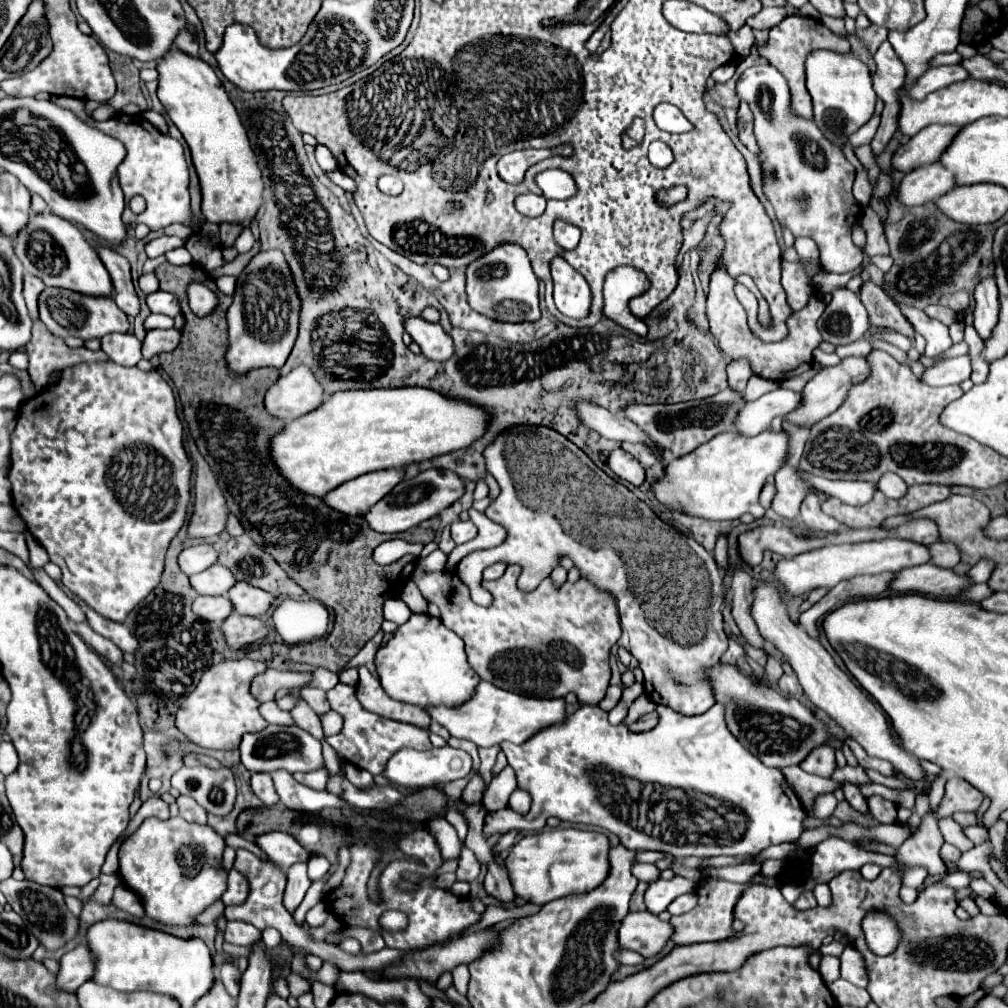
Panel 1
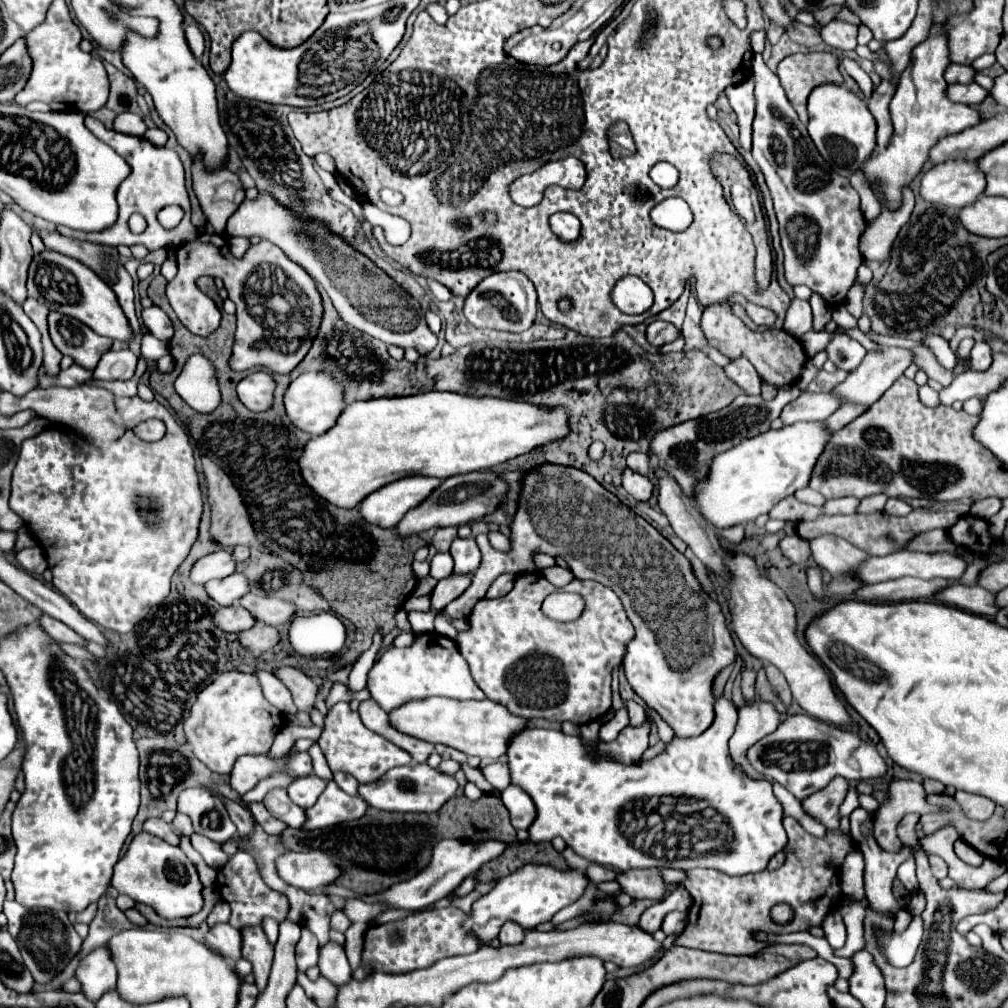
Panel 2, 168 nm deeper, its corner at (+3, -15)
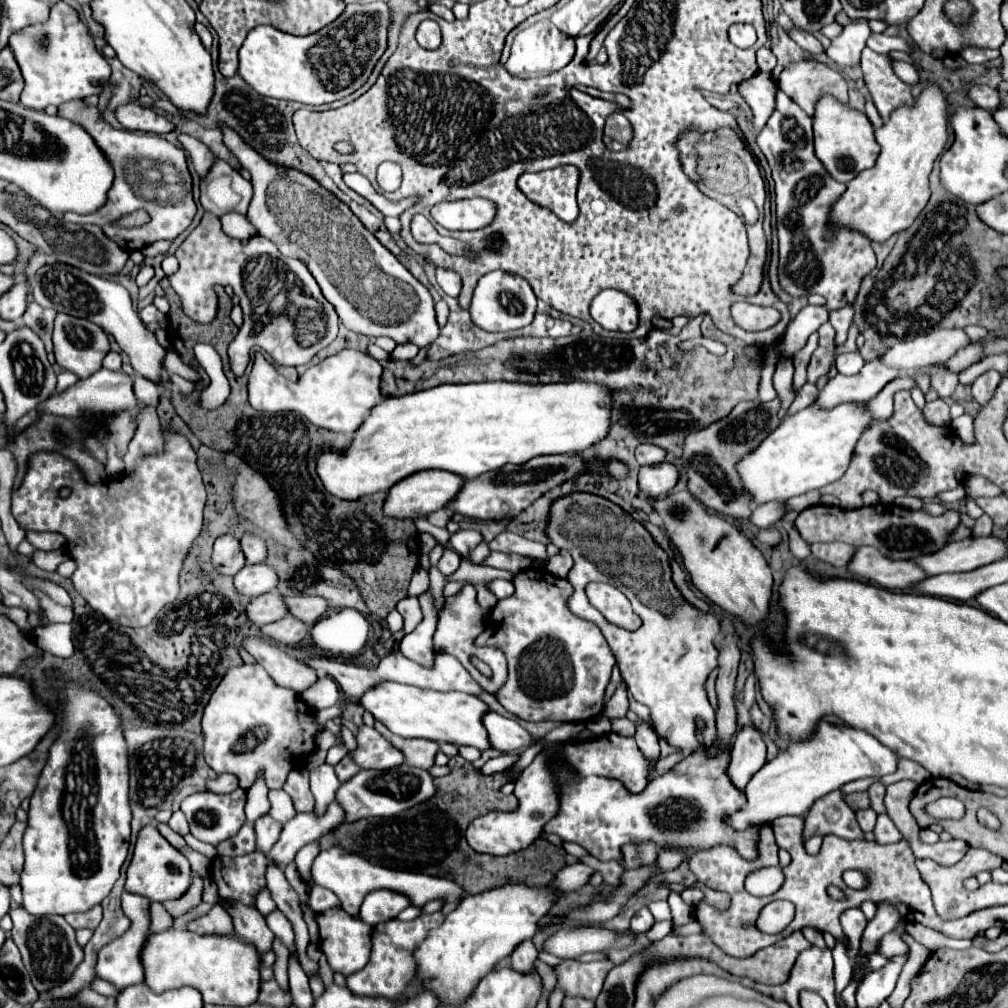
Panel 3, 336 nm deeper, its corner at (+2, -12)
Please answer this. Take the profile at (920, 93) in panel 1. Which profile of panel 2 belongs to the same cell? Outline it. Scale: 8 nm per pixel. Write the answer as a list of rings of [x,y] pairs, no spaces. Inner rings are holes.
[[[971,82],[971,84],[949,84],[945,94],[949,94],[949,100],[953,100],[953,102],[975,106],[987,96],[987,90],[975,82]]]

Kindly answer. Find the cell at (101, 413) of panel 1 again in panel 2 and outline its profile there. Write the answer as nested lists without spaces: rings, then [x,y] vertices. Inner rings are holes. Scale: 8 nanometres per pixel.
[[[139,396],[117,398],[115,408],[117,408],[115,424],[125,426],[125,434],[105,448],[101,448],[99,444],[93,444],[93,440],[89,440],[87,436],[81,436],[79,432],[73,432],[71,428],[61,428],[61,424],[49,424],[43,428],[41,434],[25,440],[21,444],[21,454],[19,454],[19,460],[17,460],[17,466],[13,470],[13,478],[11,478],[9,506],[15,514],[19,514],[23,518],[25,526],[31,530],[31,534],[35,536],[39,546],[45,550],[49,570],[53,572],[53,586],[73,606],[77,606],[77,610],[85,618],[89,618],[91,622],[95,622],[107,630],[115,630],[119,634],[125,634],[125,632],[131,632],[139,620],[144,620],[153,606],[164,604],[165,596],[169,594],[171,576],[177,570],[177,566],[185,560],[185,556],[189,554],[189,550],[197,538],[197,528],[199,528],[201,510],[203,510],[203,498],[201,498],[201,490],[199,490],[199,480],[197,480],[197,472],[195,472],[195,460],[193,460],[193,450],[191,450],[189,438],[187,438],[185,430],[177,424],[177,420],[171,416],[171,412],[163,404],[159,404],[157,400],[147,402],[147,400],[141,400]],[[149,418],[159,418],[167,428],[165,436],[157,442],[145,442],[133,432],[133,428],[137,424],[141,424],[141,420],[149,420]]]

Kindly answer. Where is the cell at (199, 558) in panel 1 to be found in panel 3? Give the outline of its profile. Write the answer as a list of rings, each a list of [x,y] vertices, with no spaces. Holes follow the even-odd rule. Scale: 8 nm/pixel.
[[[220,535],[214,543],[212,563],[222,575],[236,575],[244,567],[244,553],[234,535]]]

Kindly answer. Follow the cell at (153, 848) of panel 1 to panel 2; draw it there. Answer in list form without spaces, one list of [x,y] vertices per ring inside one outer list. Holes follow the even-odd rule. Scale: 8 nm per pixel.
[[[147,832],[137,834],[125,856],[115,864],[115,874],[111,886],[133,898],[135,902],[151,906],[161,918],[189,918],[203,908],[203,894],[201,894],[201,880],[197,874],[195,864],[185,856],[179,846],[171,846],[157,836]]]

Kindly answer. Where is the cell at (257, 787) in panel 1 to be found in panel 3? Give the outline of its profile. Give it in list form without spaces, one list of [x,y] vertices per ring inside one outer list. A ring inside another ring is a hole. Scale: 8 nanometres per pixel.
[[[270,815],[258,819],[258,821],[256,821],[256,835],[258,835],[256,851],[268,853],[268,851],[274,847],[274,843],[278,841],[280,831],[282,831],[282,825],[280,825],[278,821],[274,821]]]

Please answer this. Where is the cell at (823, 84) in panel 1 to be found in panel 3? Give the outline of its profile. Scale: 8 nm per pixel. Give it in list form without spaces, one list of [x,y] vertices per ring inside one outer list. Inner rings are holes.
[[[826,95],[818,101],[814,113],[814,149],[816,157],[822,161],[826,171],[842,183],[852,181],[864,169],[876,165],[880,145],[874,139],[874,127],[868,117],[860,111],[850,109],[848,105],[838,103],[834,97]]]

